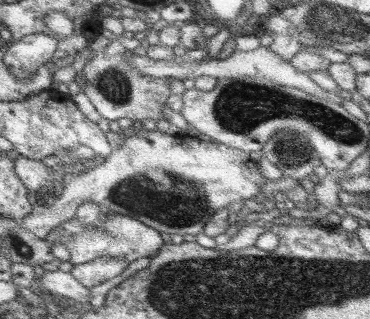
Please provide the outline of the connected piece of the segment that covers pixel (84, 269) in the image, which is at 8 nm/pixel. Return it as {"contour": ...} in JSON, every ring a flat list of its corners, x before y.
{"contour":[[103,256,84,264,74,265,70,273,82,286,92,288,106,280,116,278,127,266,127,261,122,258]]}

